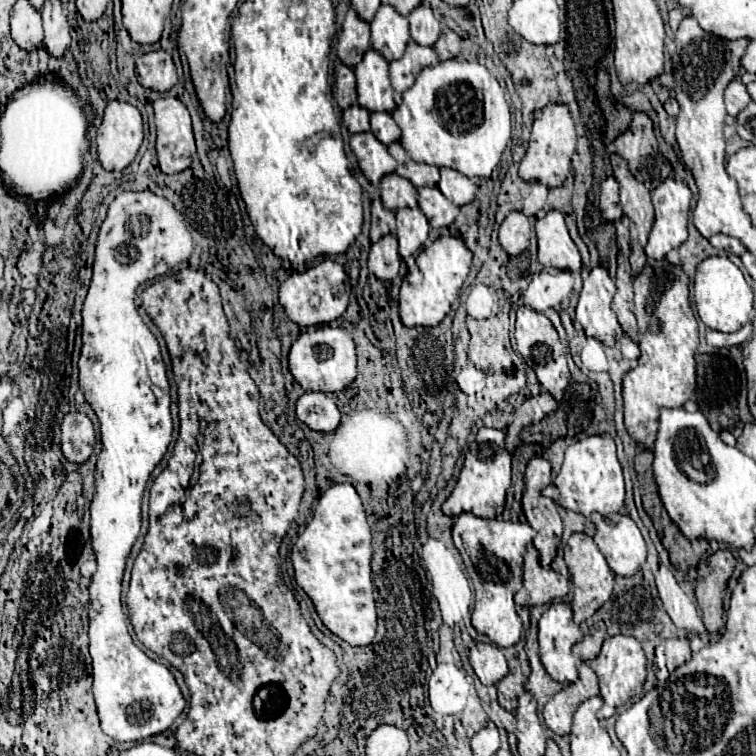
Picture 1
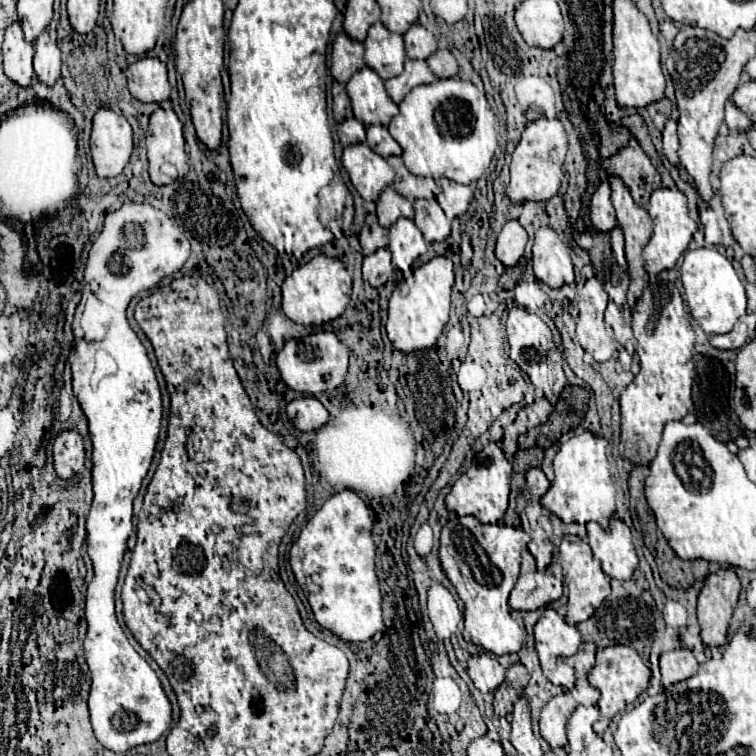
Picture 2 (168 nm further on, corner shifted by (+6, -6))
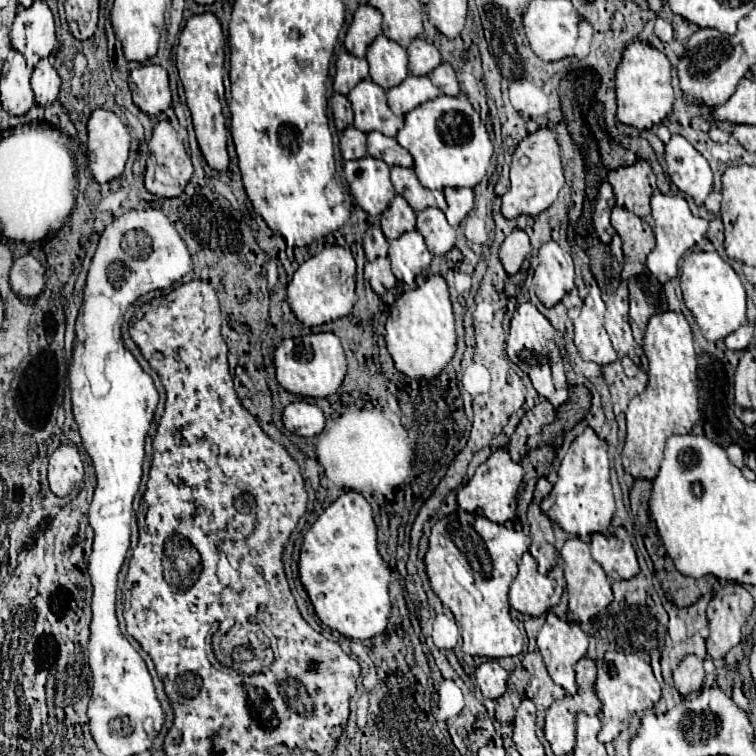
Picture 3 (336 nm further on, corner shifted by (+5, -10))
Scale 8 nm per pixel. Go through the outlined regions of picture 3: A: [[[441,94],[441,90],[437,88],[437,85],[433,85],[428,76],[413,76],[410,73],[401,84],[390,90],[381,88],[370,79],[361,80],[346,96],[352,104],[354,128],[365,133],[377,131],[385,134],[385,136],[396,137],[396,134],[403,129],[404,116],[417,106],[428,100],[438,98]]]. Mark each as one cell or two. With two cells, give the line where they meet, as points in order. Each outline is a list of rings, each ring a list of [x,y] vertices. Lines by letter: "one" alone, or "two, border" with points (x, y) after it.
A: two, border (386, 90), (388, 107), (395, 114), (403, 117)

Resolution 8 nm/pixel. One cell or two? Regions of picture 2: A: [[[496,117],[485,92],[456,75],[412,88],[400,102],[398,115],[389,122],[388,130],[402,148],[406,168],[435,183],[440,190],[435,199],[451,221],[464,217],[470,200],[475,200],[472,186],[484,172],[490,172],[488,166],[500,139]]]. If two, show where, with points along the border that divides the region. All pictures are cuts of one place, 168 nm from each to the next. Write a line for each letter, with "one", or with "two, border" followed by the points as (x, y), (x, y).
A: two, border (435, 183), (441, 177), (448, 177), (458, 183), (471, 186)

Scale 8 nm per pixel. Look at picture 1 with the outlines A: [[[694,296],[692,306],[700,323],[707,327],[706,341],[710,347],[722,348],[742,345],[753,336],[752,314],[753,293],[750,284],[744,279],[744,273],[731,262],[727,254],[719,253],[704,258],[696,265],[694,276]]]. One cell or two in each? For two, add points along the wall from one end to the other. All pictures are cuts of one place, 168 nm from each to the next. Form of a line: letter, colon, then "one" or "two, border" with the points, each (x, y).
A: two, border (747, 321), (733, 331), (725, 332), (718, 329), (707, 329)

